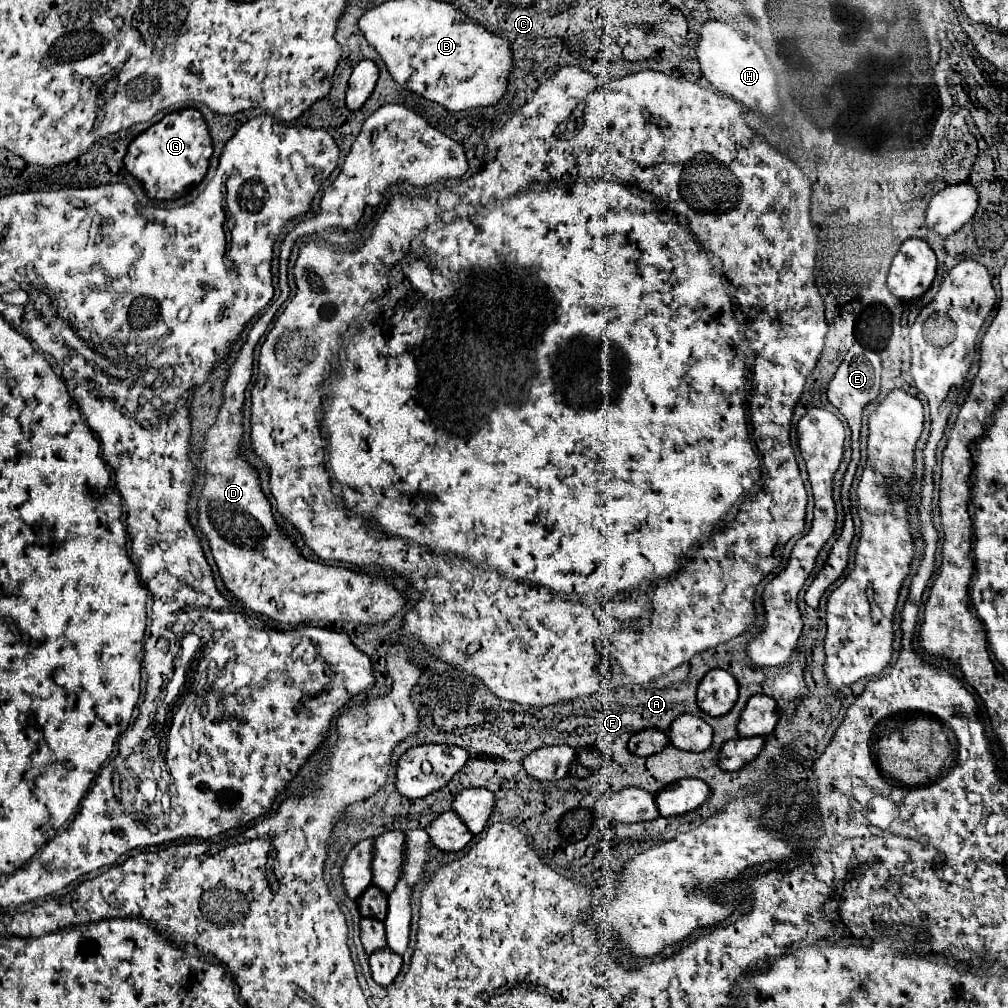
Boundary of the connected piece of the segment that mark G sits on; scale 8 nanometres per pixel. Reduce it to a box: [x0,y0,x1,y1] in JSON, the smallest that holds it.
[125,108,211,200]

